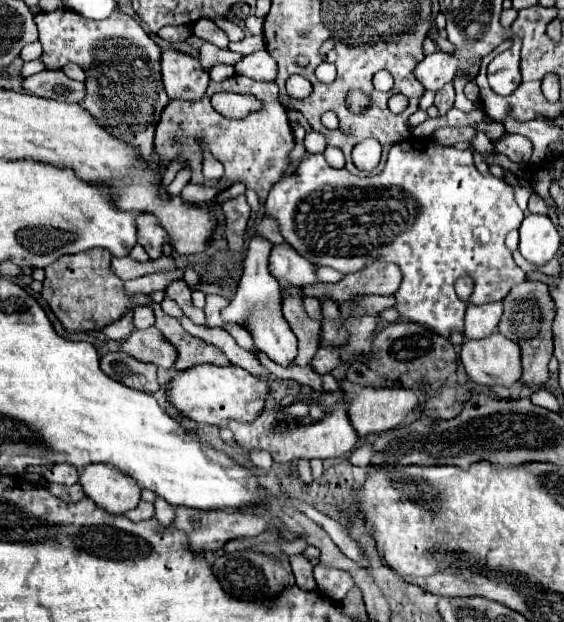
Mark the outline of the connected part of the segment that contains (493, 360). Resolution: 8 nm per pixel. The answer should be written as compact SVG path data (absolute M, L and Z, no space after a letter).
M493 333L479 341L465 341L461 349L461 361L469 379L479 385L511 387L521 381L521 349L501 333Z

